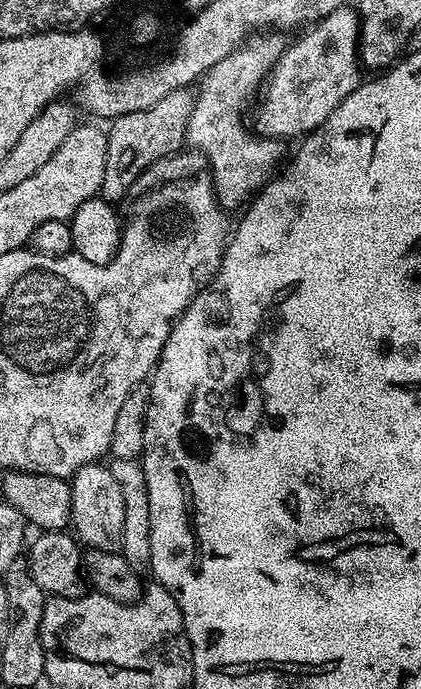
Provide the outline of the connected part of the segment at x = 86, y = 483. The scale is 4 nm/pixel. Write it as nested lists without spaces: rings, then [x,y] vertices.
[[[97,462],[82,466],[70,478],[72,486],[72,523],[71,531],[85,549],[97,552],[115,552],[122,542],[122,522],[126,522],[126,506],[122,502],[122,490],[118,490],[118,481],[114,478],[107,463]]]

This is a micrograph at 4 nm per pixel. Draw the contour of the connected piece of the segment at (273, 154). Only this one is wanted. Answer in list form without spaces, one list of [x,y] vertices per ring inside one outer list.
[[[274,41],[244,42],[199,81],[200,93],[195,93],[192,112],[188,115],[186,140],[208,159],[208,168],[212,172],[210,183],[221,209],[243,209],[268,183],[271,168],[280,160],[280,148],[276,145],[279,143],[275,139],[261,138],[249,125],[249,129],[244,125],[244,111],[255,96],[257,99],[277,59],[278,47]]]

